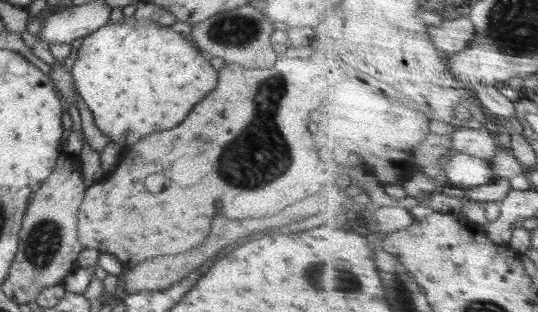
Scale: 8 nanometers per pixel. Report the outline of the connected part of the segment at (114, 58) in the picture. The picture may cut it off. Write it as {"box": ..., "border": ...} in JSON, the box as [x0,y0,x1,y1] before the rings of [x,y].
{"box":[71,16,219,148],"border":[[[132,16],[118,23],[108,22],[85,36],[76,51],[71,70],[76,90],[91,111],[98,129],[123,148],[150,132],[180,124],[190,108],[218,84],[219,71],[212,67],[210,57],[202,54],[193,41],[186,40],[170,26],[156,23],[154,18],[137,20]]]}

